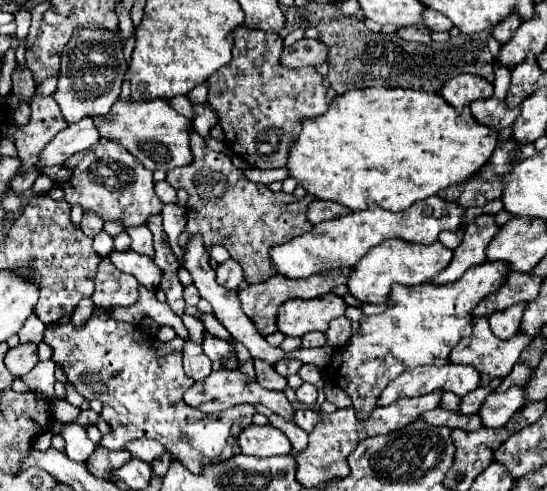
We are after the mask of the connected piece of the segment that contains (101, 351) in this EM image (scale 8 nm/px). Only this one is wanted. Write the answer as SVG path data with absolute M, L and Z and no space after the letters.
M97 308L91 318L81 326L67 324L53 324L45 328L45 344L53 348L53 362L59 364L67 376L67 380L77 388L83 398L97 398L103 404L101 418L111 424L111 432L101 438L101 446L107 450L121 450L127 442L137 438L153 438L161 442L175 460L181 460L193 474L199 474L203 466L213 462L223 462L225 458L237 456L241 450L237 446L237 432L251 424L255 408L251 404L233 406L231 410L217 412L217 414L203 414L183 402L183 394L187 388L193 386L193 378L183 372L181 352L173 352L169 356L157 356L153 342L147 332L139 326L125 324L113 320L107 312Z

